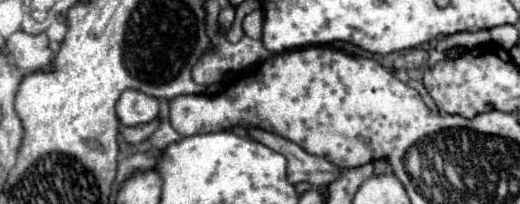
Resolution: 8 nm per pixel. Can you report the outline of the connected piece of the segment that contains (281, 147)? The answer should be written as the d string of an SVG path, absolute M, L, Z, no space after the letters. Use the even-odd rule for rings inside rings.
M248 128L248 134L250 134L250 138L258 140L258 142L266 144L268 148L286 156L286 160L288 160L288 180L292 184L310 182L312 186L320 188L320 186L326 186L326 184L330 184L332 180L338 178L338 168L332 162L328 162L322 156L308 154L298 144L294 144L294 142L274 134L274 132L268 132L268 130L262 130L262 128Z

